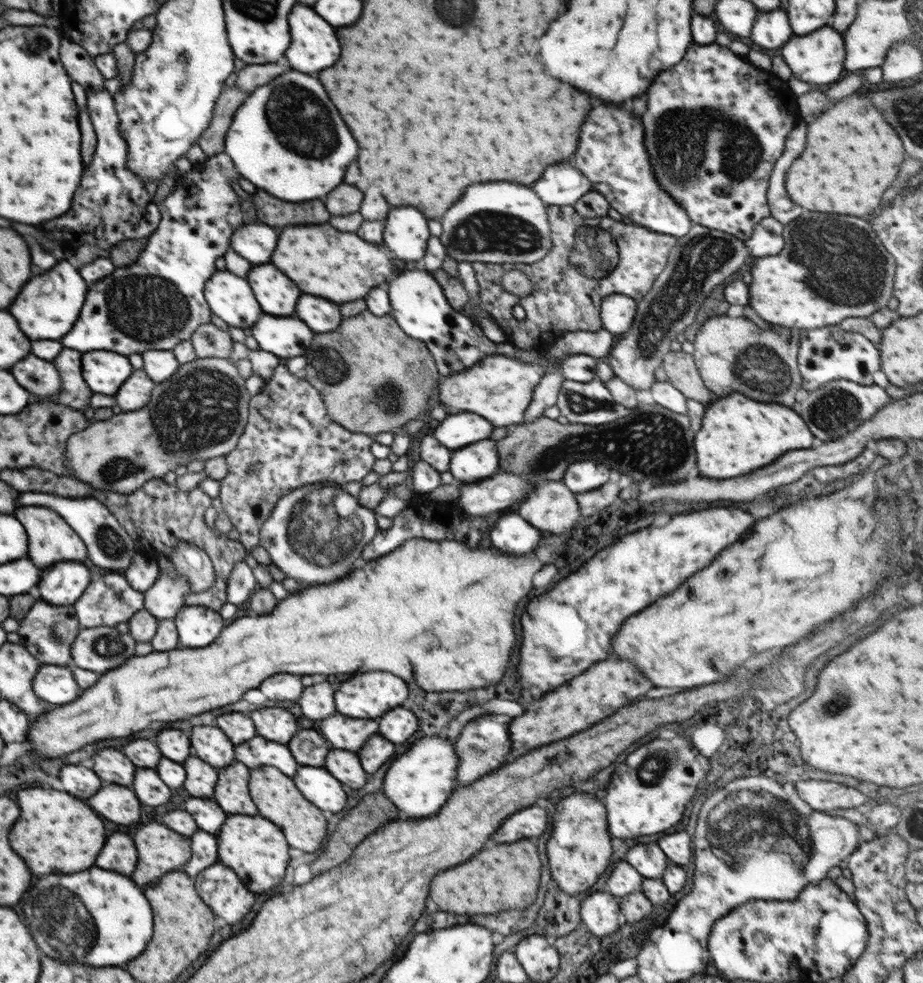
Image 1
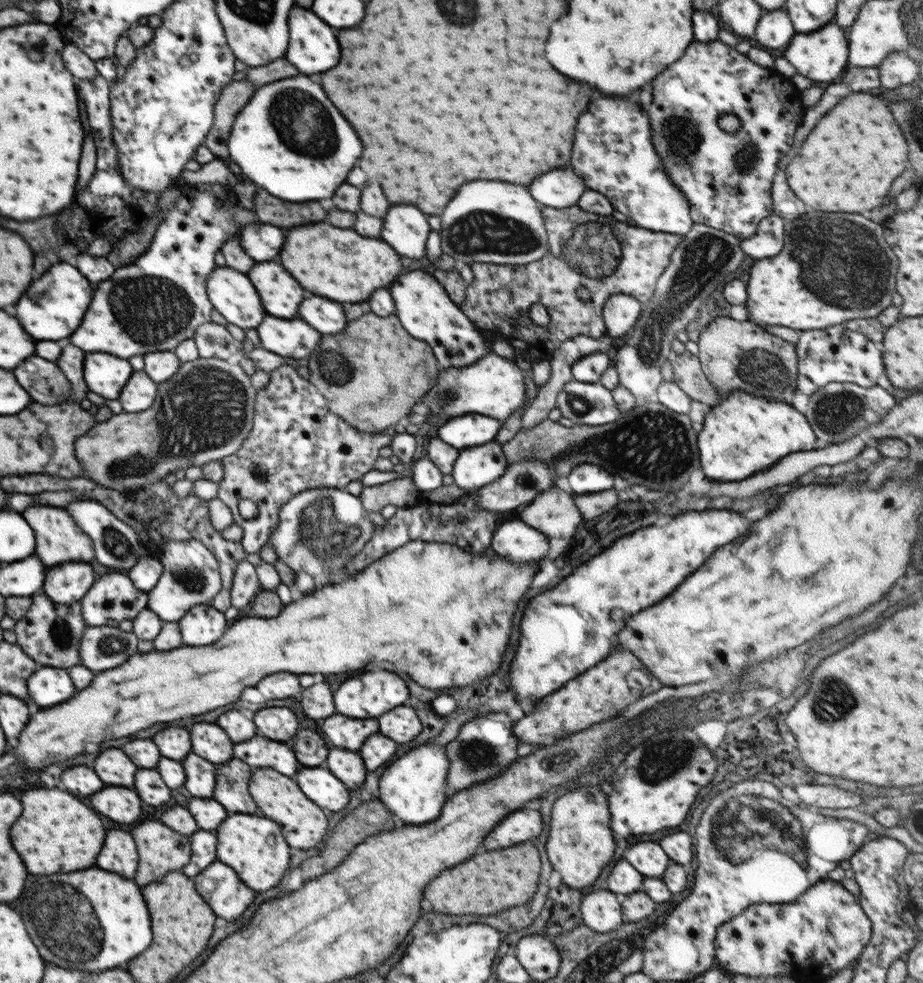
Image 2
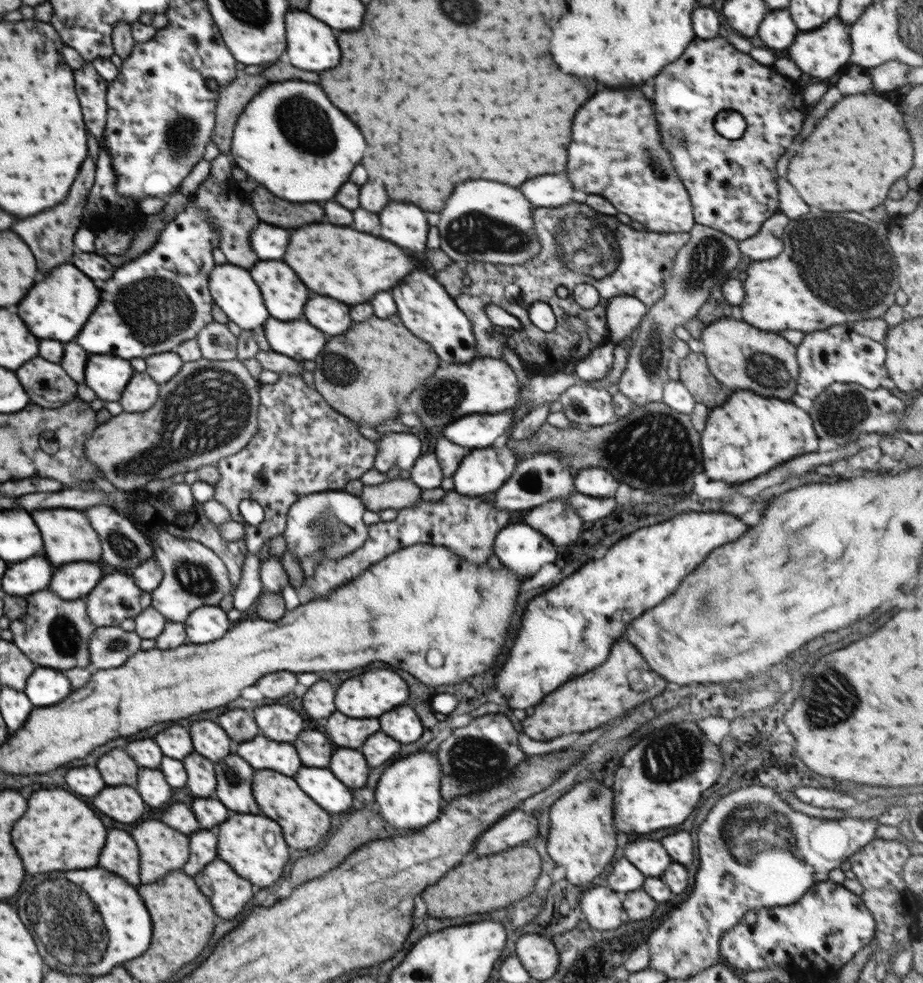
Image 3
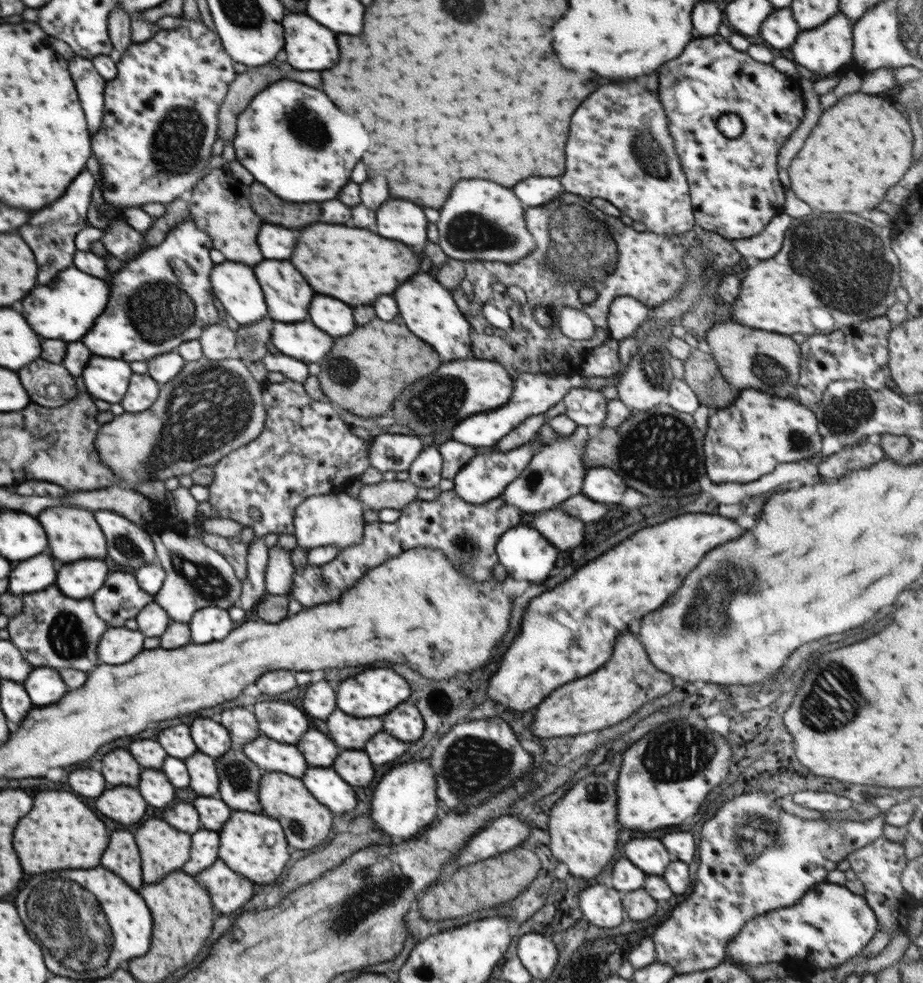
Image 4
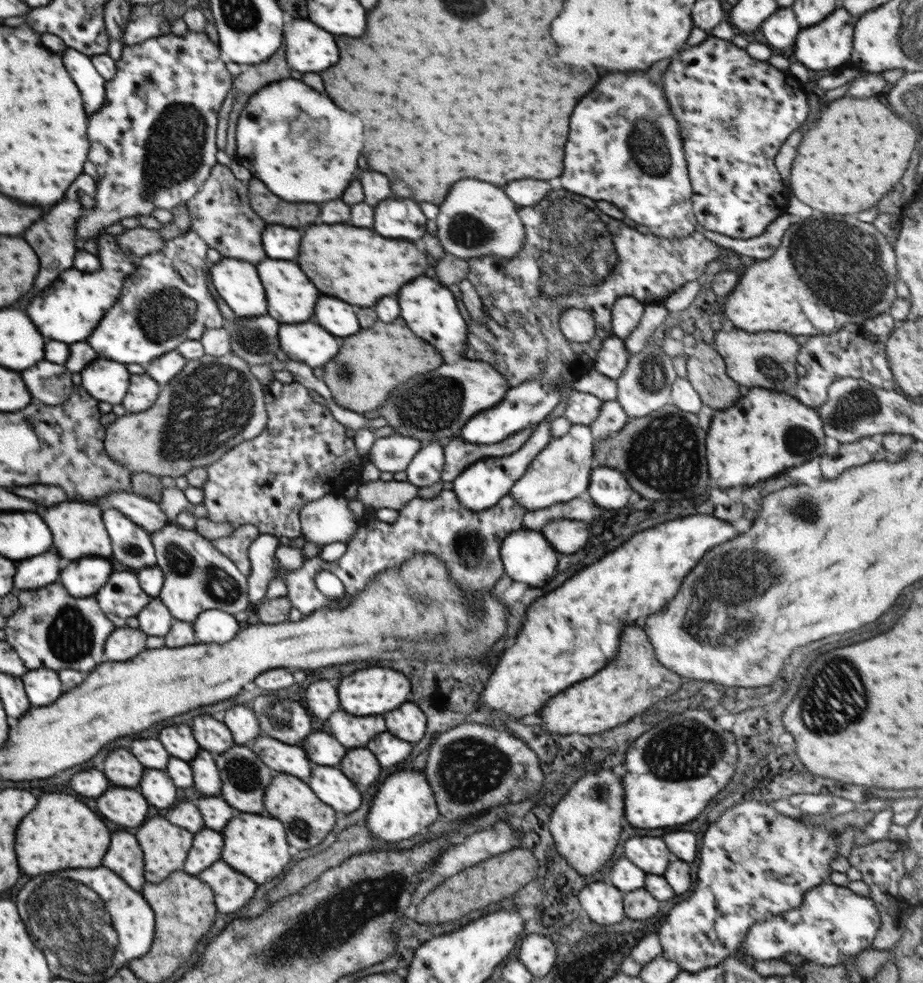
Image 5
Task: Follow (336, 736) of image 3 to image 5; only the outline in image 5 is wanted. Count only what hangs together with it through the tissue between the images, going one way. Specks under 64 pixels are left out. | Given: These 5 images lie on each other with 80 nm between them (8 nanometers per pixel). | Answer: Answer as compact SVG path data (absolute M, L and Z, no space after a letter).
M338 710L330 716L328 728L334 738L346 748L362 748L380 732L386 732L382 716L350 716Z

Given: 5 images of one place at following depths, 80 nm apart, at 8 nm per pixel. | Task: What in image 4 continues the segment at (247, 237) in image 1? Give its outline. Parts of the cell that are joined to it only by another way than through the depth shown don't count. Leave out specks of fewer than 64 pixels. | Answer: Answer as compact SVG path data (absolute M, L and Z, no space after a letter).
M264 224L258 232L257 243L266 260L288 260L294 252L296 236L288 228L280 228L276 224Z

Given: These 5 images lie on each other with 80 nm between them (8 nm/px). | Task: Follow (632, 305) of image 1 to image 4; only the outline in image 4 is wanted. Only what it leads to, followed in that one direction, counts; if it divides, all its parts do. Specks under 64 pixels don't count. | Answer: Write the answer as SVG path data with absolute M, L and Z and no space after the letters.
M632 296L616 297L609 306L607 316L610 338L617 341L632 338L650 311L649 307Z

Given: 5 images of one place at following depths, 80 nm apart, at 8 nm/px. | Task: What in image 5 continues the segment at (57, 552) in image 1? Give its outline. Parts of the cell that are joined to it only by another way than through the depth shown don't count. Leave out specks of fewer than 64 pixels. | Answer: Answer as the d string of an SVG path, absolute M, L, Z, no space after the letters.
M66 500L54 508L48 508L44 514L44 522L54 534L56 552L68 560L78 560L84 556L113 556L112 543L102 518L103 511L100 507L82 500Z

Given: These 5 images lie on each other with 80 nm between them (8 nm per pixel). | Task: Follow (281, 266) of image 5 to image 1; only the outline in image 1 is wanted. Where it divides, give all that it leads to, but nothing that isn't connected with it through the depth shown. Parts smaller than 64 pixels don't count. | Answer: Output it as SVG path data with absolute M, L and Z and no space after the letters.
M272 264L254 266L248 274L248 282L266 314L272 316L294 314L300 290L296 288L296 284L292 284L288 276L278 272L278 268L274 268Z

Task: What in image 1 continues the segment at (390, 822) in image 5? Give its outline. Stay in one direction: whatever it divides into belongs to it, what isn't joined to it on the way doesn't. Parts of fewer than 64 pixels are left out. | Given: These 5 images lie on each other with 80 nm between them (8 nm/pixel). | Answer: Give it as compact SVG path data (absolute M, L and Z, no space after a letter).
M444 734L418 740L404 756L398 760L394 757L392 766L379 787L383 789L386 798L399 810L398 818L428 818L436 814L448 800L450 792L456 788L458 758L455 748Z

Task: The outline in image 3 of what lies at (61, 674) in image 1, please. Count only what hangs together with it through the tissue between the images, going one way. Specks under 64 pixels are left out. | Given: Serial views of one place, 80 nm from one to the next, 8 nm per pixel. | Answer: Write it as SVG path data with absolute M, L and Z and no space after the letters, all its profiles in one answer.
M38 666L28 677L23 691L36 708L56 704L64 700L72 690L63 671Z

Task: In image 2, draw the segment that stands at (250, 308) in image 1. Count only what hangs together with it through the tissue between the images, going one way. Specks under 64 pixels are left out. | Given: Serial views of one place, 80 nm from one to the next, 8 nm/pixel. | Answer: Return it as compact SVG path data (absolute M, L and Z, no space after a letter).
M228 266L216 267L207 278L207 295L228 322L244 331L258 328L266 316L260 296L246 274Z

